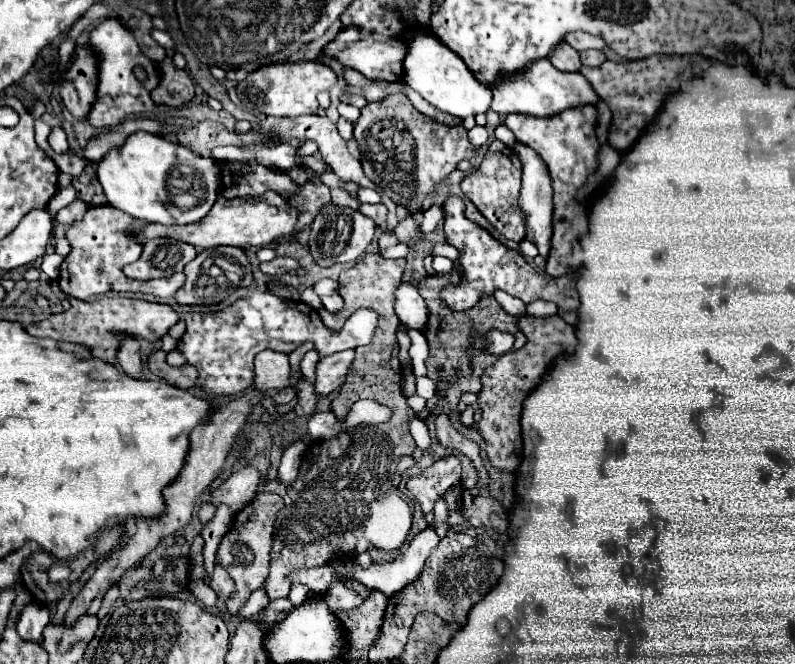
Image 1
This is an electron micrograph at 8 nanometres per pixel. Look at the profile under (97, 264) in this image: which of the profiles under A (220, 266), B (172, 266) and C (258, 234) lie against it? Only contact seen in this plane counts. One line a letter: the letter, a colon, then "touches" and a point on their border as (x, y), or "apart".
A: touches (183, 282)
B: touches (142, 279)
C: touches (137, 240)

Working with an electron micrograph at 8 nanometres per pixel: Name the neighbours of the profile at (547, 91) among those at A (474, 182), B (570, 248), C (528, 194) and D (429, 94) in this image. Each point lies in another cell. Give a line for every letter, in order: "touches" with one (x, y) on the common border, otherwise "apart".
A: apart
B: touches (550, 115)
C: apart
D: touches (491, 98)

